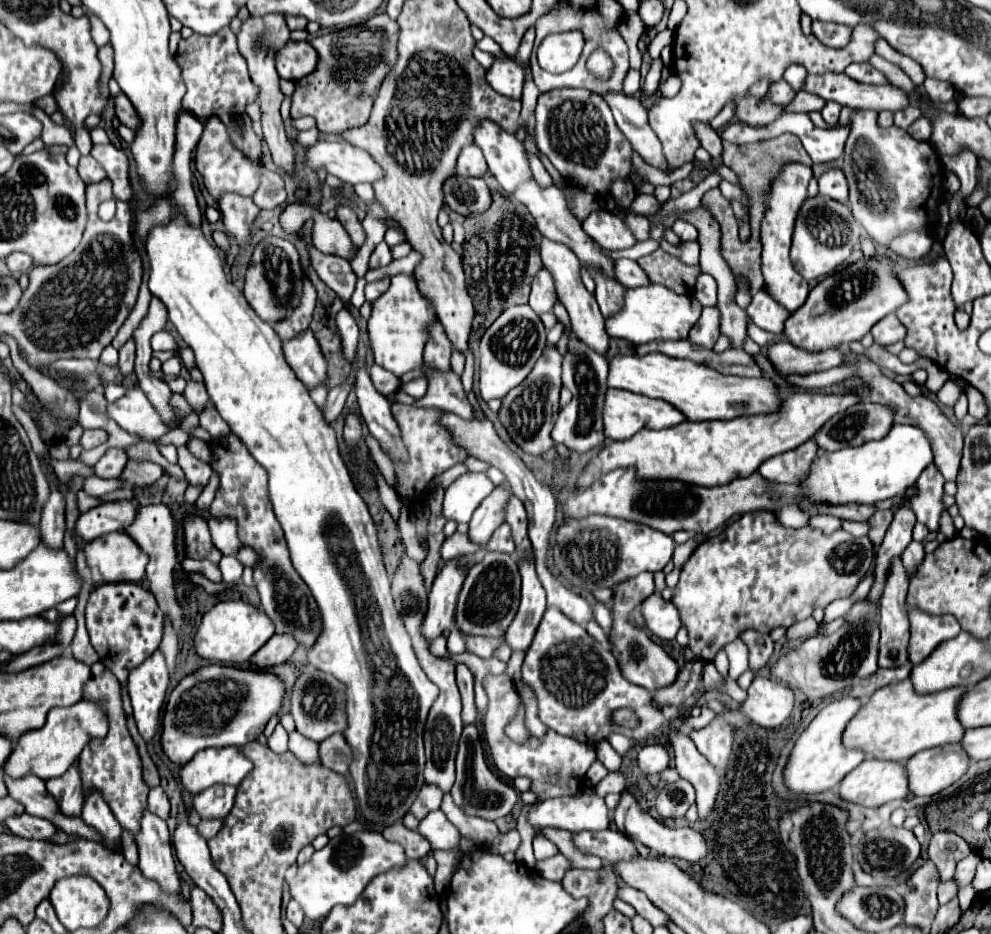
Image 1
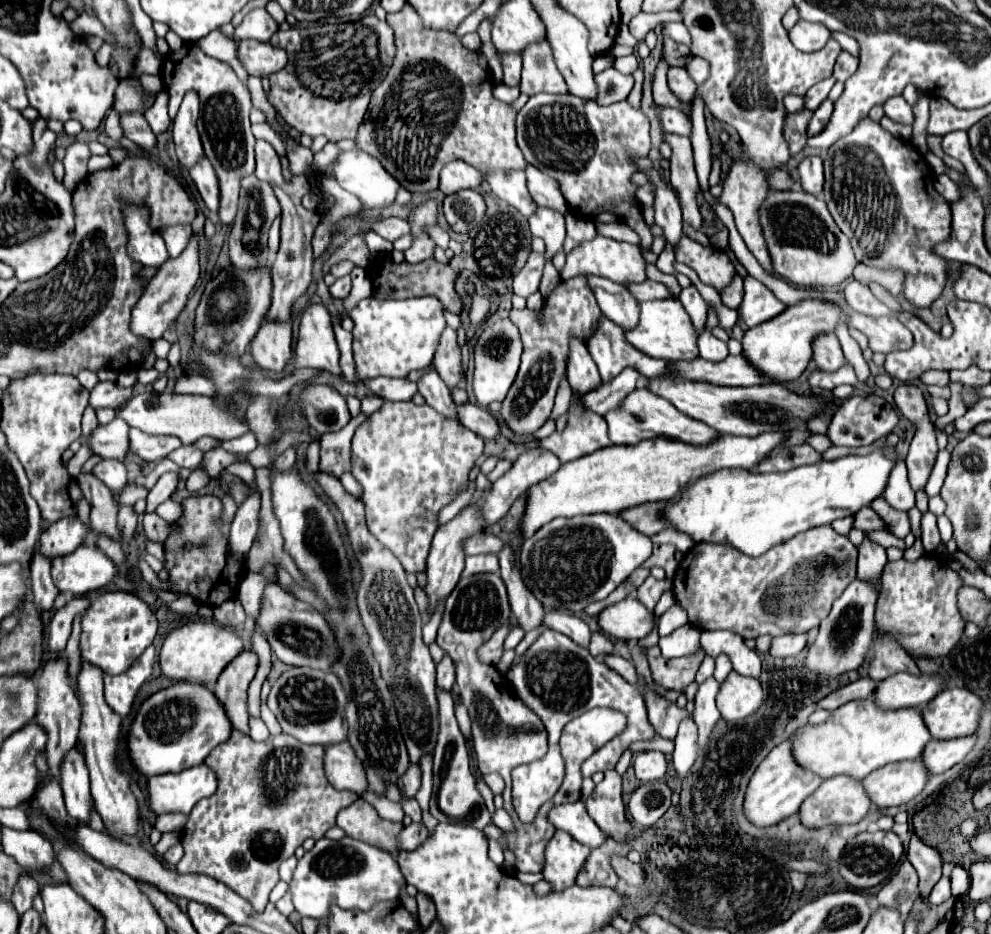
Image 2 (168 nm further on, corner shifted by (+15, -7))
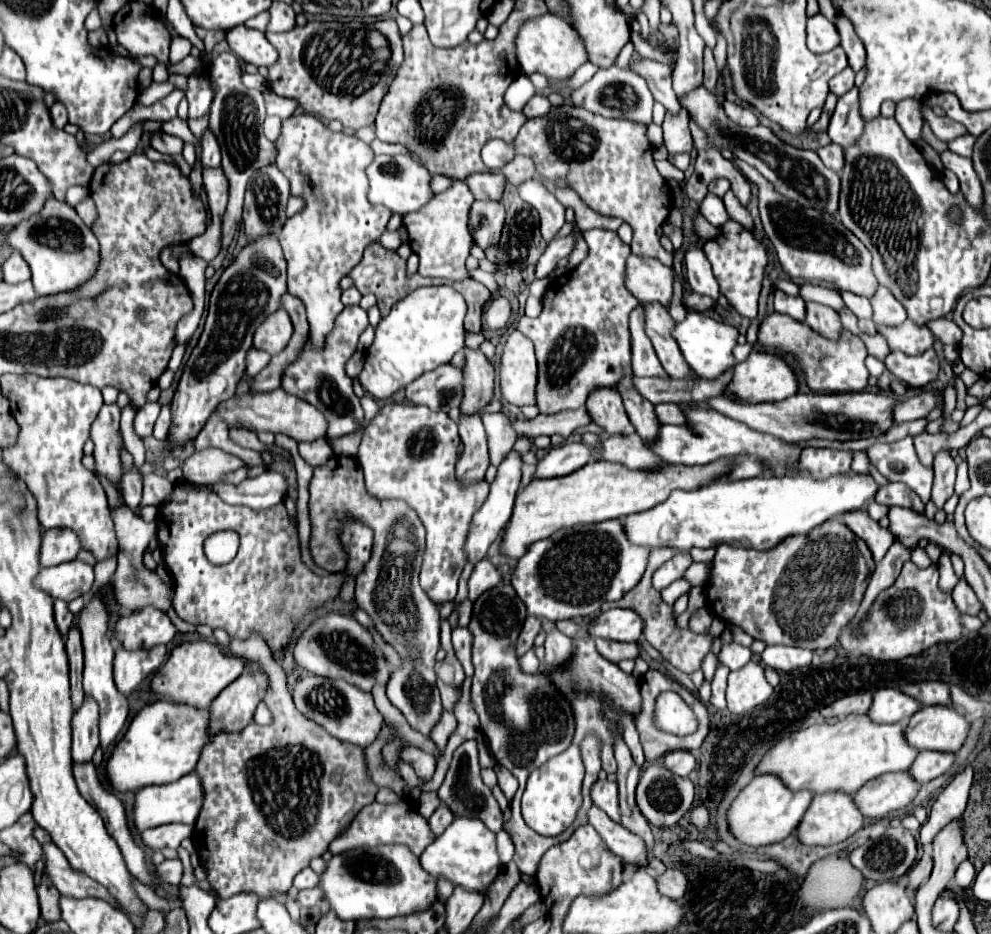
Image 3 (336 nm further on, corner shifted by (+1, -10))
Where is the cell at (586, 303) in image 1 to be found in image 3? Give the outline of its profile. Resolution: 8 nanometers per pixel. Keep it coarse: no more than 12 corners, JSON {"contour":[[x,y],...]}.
{"contour":[[598,386],[586,400],[606,434],[634,434],[614,386]]}

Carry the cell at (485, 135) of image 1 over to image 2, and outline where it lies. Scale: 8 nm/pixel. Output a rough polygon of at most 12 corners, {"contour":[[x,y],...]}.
{"contour":[[524,171],[486,177],[492,193],[526,219],[536,213]]}

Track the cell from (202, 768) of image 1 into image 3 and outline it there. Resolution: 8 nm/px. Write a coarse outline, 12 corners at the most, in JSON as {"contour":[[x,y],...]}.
{"contour":[[196,772],[146,786],[134,802],[138,832],[182,822],[194,826],[204,802]]}

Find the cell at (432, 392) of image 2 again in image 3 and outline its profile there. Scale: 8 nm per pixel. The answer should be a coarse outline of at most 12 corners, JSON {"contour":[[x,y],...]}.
{"contour":[[460,414],[458,478],[482,480],[488,436],[482,416]]}

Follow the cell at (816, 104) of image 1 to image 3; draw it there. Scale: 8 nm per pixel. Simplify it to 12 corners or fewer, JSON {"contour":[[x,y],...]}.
{"contour":[[846,68],[830,80],[830,92],[838,98],[854,86],[854,72]]}

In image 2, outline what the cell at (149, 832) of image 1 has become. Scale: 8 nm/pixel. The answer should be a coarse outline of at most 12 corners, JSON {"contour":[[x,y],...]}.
{"contour":[[80,659],[78,739],[96,811],[136,837],[138,803],[116,765],[122,717],[102,671]]}

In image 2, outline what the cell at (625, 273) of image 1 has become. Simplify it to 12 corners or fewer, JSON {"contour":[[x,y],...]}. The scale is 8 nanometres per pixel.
{"contour":[[658,281],[628,285],[638,301],[672,297]]}

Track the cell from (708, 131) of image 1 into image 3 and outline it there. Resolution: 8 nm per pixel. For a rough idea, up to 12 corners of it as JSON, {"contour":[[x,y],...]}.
{"contour":[[654,60],[628,68],[646,78],[654,100],[670,114],[682,110],[672,70]]}

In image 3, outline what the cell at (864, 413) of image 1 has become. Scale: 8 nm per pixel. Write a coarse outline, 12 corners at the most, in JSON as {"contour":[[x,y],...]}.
{"contour":[[920,392],[892,408],[896,424],[926,418],[934,396]]}

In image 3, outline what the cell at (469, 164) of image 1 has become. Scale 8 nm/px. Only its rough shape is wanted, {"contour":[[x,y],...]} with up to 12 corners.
{"contour":[[476,172],[464,180],[476,200],[500,200],[504,176]]}

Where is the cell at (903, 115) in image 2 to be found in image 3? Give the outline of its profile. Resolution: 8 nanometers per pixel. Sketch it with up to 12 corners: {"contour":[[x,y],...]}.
{"contour":[[922,104],[922,118],[944,142],[966,134],[962,124],[936,116]]}

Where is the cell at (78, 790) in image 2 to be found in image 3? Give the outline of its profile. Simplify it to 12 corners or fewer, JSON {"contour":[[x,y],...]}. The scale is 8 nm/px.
{"contour":[[98,706],[72,716],[72,760],[88,764],[98,748]]}

